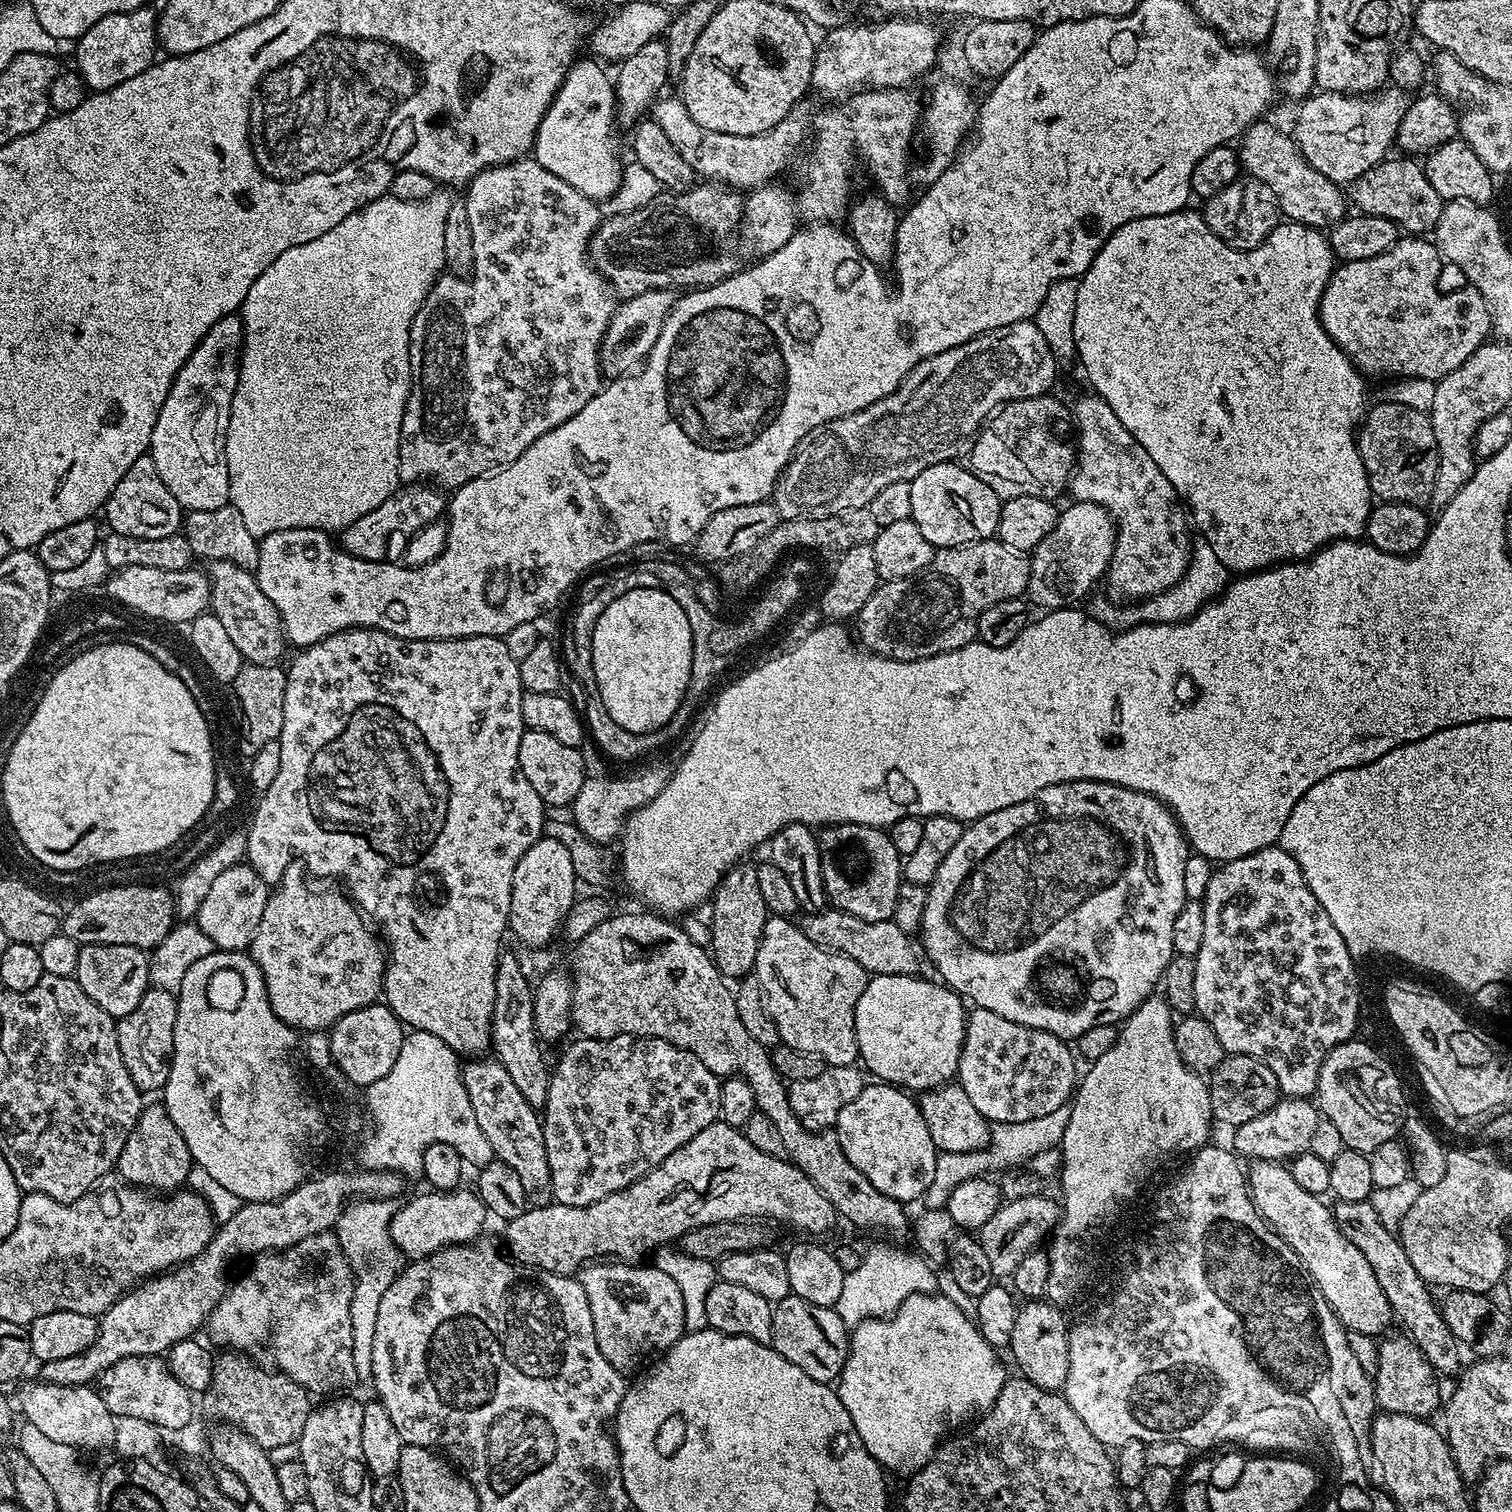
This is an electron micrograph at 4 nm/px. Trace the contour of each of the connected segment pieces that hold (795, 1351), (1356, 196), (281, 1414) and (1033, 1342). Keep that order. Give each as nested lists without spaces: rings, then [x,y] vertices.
[[[797,1296],[775,1301],[772,1309],[772,1342],[770,1347],[786,1362],[794,1362],[798,1370],[806,1370],[810,1378],[823,1384],[832,1384],[844,1369],[848,1357],[850,1328],[842,1322],[835,1308],[814,1306]]]
[[[1385,158],[1375,164],[1366,174],[1362,174],[1350,185],[1350,200],[1357,204],[1359,211],[1366,215],[1377,215],[1388,218],[1397,228],[1408,234],[1428,234],[1435,229],[1438,218],[1442,214],[1445,201],[1430,186],[1430,178],[1426,178],[1423,167],[1415,164],[1415,159],[1392,160]]]
[[[224,1350],[212,1361],[210,1386],[202,1394],[204,1412],[239,1430],[266,1450],[295,1445],[314,1409],[313,1397],[279,1370],[259,1368],[245,1353]]]
[[[1047,1299],[1030,1300],[1019,1305],[1014,1318],[1014,1334],[1010,1345],[1010,1353],[1016,1359],[1019,1375],[1025,1376],[1034,1386],[1042,1386],[1047,1392],[1060,1392],[1066,1382],[1066,1370],[1069,1366],[1068,1358],[1068,1330],[1069,1321],[1064,1321],[1064,1316],[1057,1305]]]

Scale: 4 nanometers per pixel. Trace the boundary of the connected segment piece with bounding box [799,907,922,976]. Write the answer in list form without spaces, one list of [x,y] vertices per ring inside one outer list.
[[[829,907],[823,912],[813,912],[805,915],[799,921],[799,926],[820,948],[827,948],[834,952],[841,952],[843,956],[854,958],[858,966],[862,966],[868,973],[877,976],[915,976],[921,970],[922,956],[909,933],[898,930],[898,926],[890,920],[882,922],[866,922],[862,918],[854,918],[854,914],[840,912]]]

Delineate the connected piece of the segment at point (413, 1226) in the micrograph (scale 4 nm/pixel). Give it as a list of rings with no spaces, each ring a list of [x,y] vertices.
[[[461,1186],[451,1192],[428,1190],[425,1196],[409,1202],[405,1208],[397,1207],[392,1213],[390,1234],[405,1257],[420,1260],[442,1248],[455,1244],[470,1244],[481,1235],[484,1219],[489,1219],[490,1213],[475,1191],[466,1190]]]

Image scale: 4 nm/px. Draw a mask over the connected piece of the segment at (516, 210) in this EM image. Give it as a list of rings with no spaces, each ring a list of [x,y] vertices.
[[[535,158],[514,160],[510,164],[499,164],[493,168],[483,168],[466,185],[468,197],[463,201],[466,214],[470,214],[470,234],[474,234],[474,266],[472,275],[465,278],[451,274],[437,275],[436,281],[422,302],[410,330],[410,366],[412,367],[412,389],[406,402],[400,431],[400,478],[404,482],[431,482],[441,489],[455,490],[479,476],[487,476],[497,468],[504,468],[514,458],[522,455],[522,450],[542,434],[562,426],[590,398],[594,398],[602,387],[600,367],[600,341],[610,326],[612,315],[618,307],[618,293],[598,271],[588,255],[588,243],[602,223],[602,208],[597,201],[583,196],[570,182],[554,178]]]

